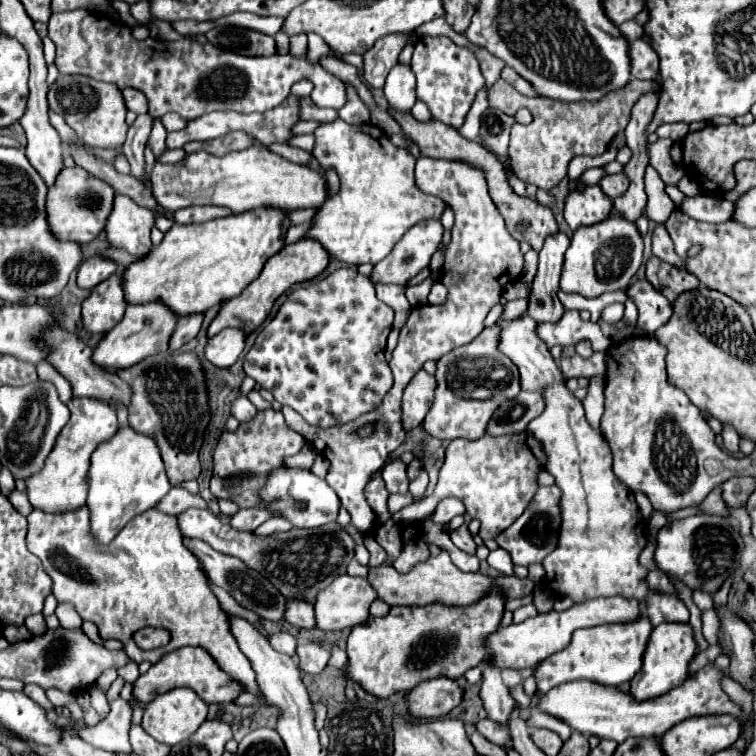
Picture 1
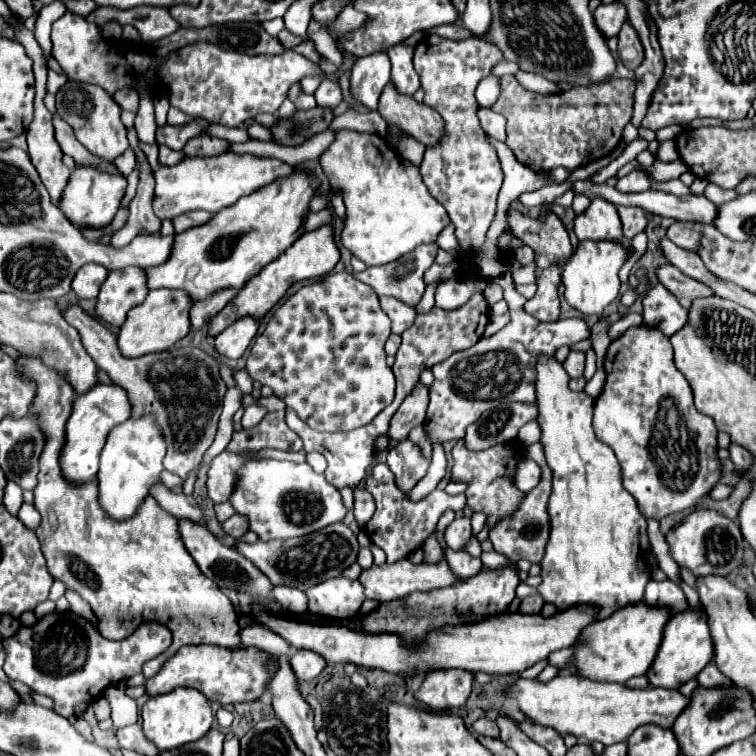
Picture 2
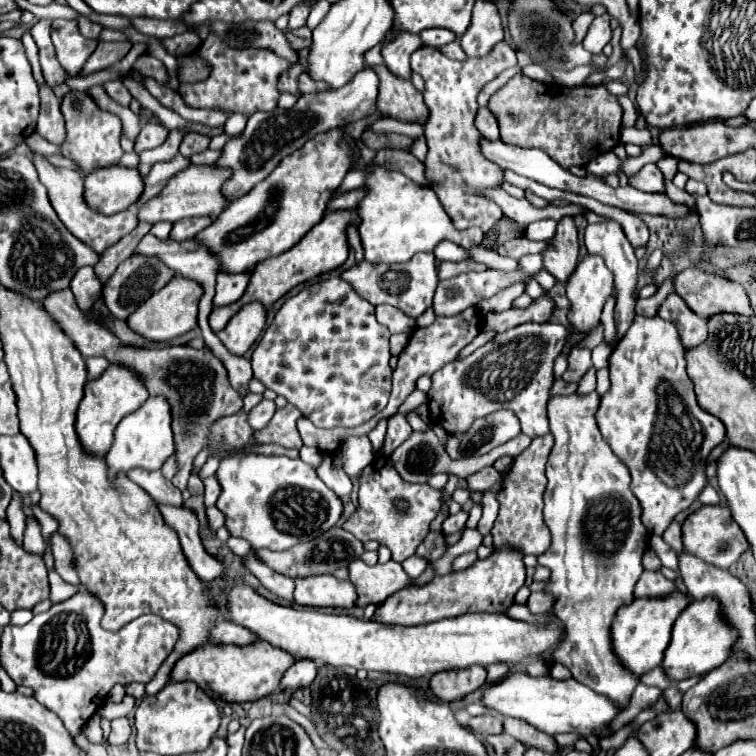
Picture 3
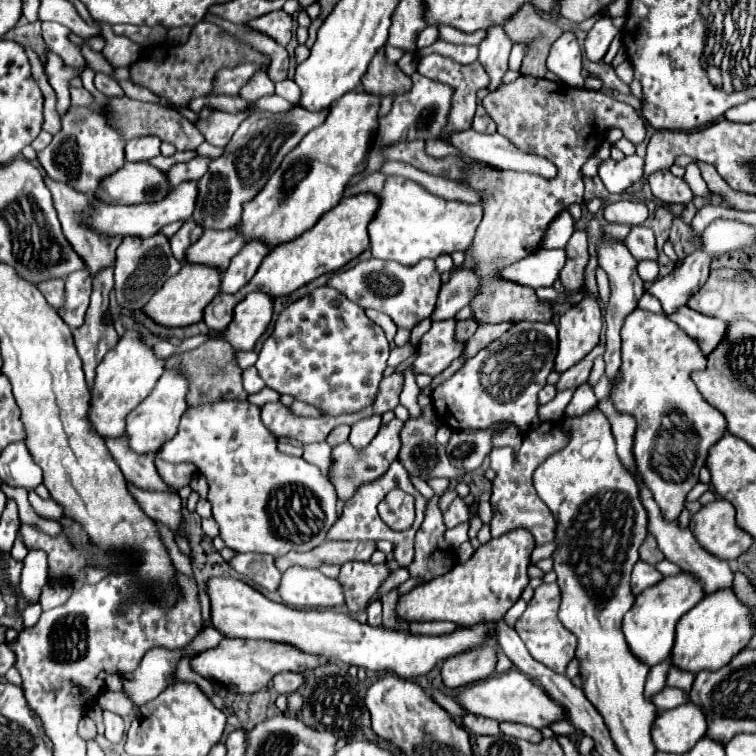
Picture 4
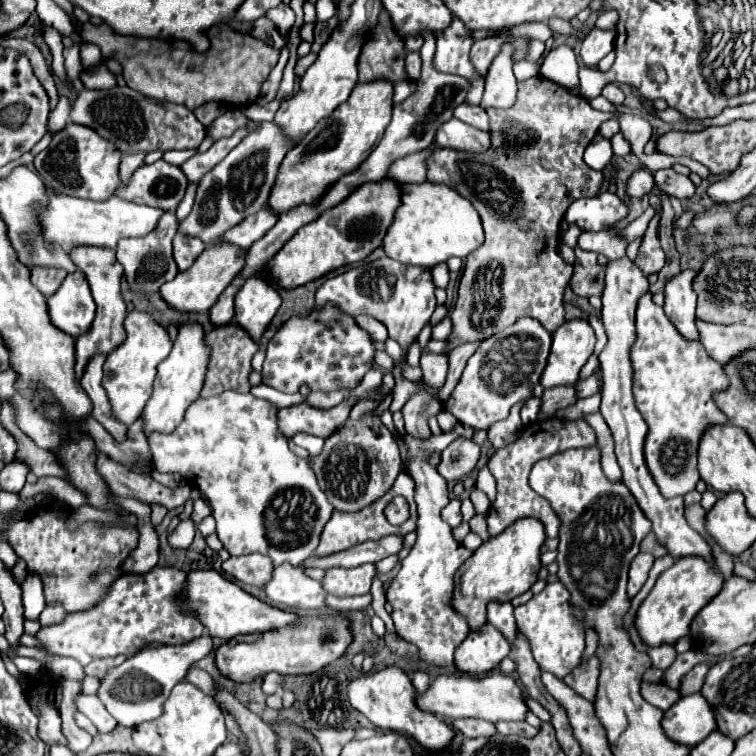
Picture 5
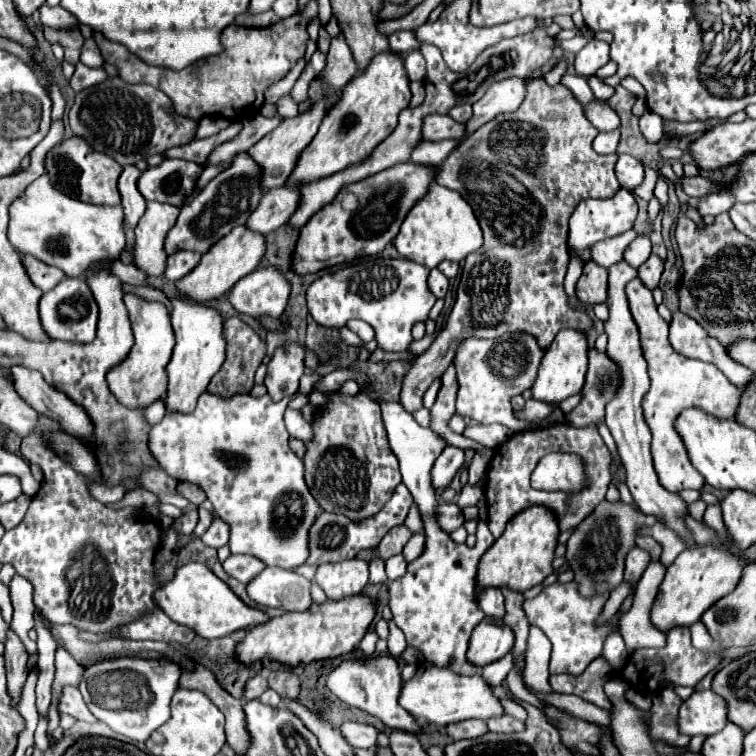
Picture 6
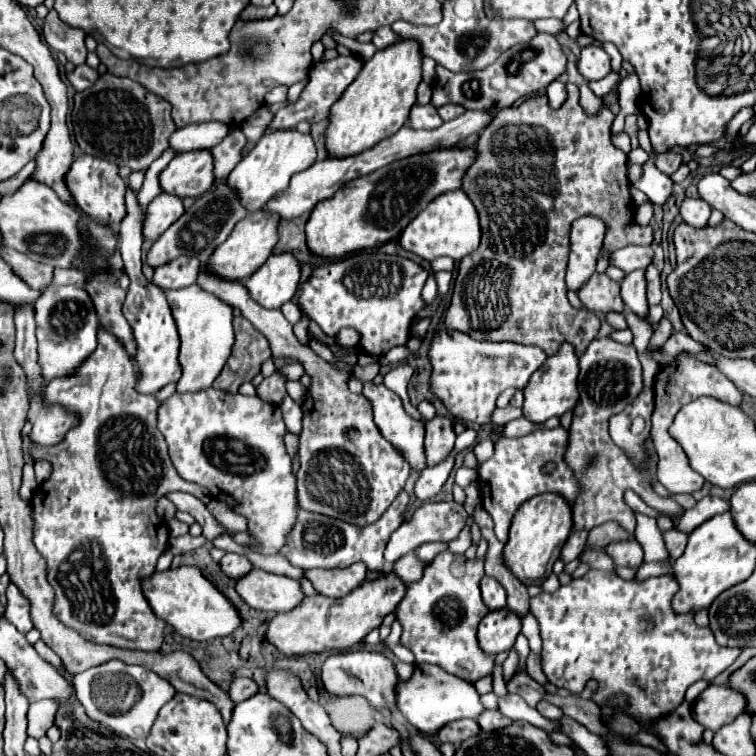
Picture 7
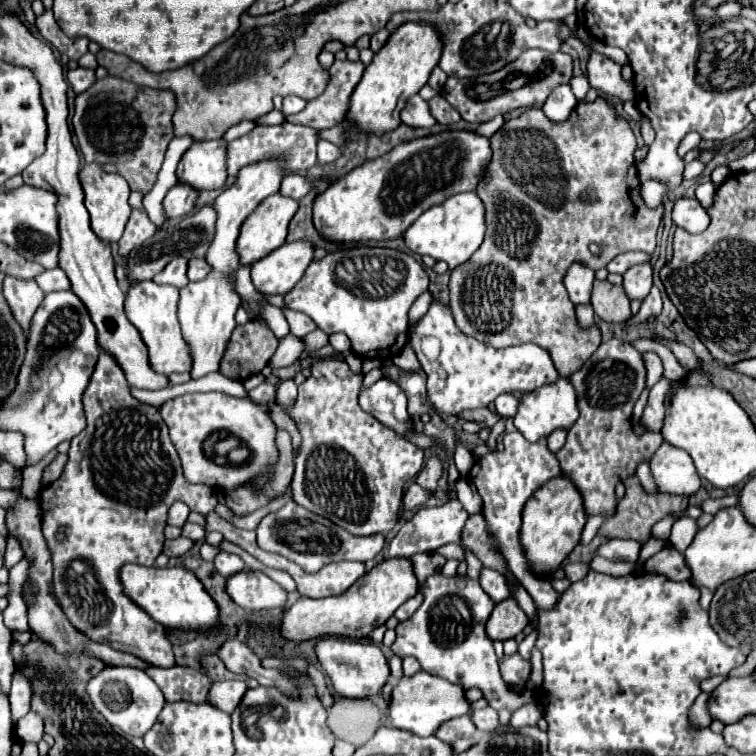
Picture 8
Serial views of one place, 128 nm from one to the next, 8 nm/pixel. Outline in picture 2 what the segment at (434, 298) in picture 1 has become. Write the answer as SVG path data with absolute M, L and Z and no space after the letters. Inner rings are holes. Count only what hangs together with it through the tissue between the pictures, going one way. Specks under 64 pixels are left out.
M484 278L474 280L446 280L436 288L436 306L450 310L450 308L460 308L460 304L468 302L468 296L472 296L472 288L486 288Z

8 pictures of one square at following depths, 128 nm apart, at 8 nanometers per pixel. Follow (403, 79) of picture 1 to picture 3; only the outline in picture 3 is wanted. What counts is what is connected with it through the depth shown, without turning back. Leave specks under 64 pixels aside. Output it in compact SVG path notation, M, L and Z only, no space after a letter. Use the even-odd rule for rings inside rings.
M400 32L392 42L388 42L382 48L382 56L384 62L388 66L388 70L392 74L396 74L398 78L410 80L412 78L412 68L410 68L410 56L416 48L422 46L422 40L418 34L410 34L410 32Z

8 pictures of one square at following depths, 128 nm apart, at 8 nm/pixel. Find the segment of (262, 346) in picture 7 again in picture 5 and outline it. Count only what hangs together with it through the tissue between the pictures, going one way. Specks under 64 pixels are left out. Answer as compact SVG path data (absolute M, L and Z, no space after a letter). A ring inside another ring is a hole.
M226 324L226 326L220 326L220 328L208 330L206 336L204 336L204 344L210 350L210 362L208 362L208 370L206 370L206 378L204 378L204 386L202 386L200 396L208 398L208 396L222 394L226 390L248 392L250 390L248 374L252 370L250 360L258 352L258 344L254 340L250 340L248 334L236 324Z

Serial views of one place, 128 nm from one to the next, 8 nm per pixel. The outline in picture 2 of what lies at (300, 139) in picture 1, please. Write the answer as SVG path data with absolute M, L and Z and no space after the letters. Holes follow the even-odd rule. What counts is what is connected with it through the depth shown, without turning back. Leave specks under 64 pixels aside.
M250 124L250 126L248 126L248 132L250 132L250 136L252 136L254 140L264 140L264 142L272 142L272 140L274 140L270 128L264 128L264 126L260 126L260 124Z

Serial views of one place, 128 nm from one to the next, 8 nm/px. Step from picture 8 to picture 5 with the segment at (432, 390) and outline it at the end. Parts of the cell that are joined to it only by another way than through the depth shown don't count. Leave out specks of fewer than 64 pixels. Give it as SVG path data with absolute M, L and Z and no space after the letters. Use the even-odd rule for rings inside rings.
M520 318L516 324L486 338L468 360L452 396L442 404L444 410L474 430L488 430L494 422L508 418L510 408L532 398L534 386L546 368L552 334L534 318Z

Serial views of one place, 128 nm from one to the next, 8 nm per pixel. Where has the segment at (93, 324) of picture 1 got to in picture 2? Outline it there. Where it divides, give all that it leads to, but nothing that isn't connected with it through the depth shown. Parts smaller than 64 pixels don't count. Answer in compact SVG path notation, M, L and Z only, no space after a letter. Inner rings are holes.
M124 268L120 272L110 272L96 298L96 318L110 326L120 326L124 324L128 310L142 304L146 294L148 288L144 288L142 268Z

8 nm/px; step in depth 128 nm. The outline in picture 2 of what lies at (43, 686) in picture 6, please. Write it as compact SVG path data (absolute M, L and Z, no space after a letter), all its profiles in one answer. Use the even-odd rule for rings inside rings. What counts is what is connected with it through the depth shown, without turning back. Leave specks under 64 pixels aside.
M22 504L20 512L18 512L18 518L20 518L30 530L36 528L36 524L40 522L40 514L36 512L36 508L34 508L32 504Z

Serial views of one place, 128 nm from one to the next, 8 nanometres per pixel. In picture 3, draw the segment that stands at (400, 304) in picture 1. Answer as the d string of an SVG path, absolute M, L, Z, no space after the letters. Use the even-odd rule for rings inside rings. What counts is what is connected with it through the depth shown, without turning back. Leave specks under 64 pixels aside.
M380 304L376 308L376 318L380 324L384 324L392 334L398 332L410 332L416 328L416 320L412 320L408 314L400 312L400 308L394 308L390 304Z

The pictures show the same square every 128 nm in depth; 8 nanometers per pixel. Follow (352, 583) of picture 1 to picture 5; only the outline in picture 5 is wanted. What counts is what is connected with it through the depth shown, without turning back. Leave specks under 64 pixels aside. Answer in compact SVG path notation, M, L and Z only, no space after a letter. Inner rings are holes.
M292 564L276 566L272 580L264 590L274 604L294 610L318 610L326 606L326 590L322 584Z

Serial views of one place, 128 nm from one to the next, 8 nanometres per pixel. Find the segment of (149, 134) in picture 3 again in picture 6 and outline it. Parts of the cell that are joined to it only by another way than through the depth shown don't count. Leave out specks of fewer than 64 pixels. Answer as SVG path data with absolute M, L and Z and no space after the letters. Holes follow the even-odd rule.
M134 164L124 166L122 174L120 174L120 196L122 196L122 208L126 214L126 242L132 244L132 228L138 224L138 218L144 214L146 202L140 196L138 188L136 188L136 180L140 176L140 170Z

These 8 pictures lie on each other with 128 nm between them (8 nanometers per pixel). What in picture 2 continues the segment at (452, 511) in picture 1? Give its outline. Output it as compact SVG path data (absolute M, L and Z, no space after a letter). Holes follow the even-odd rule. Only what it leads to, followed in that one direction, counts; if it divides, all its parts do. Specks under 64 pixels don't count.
M380 462L376 464L368 478L366 478L366 490L374 496L376 500L376 512L372 516L372 520L366 524L364 532L368 534L368 538L380 546L386 556L388 556L388 564L394 564L406 556L410 556L416 548L420 548L424 544L424 540L434 532L438 518L446 512L446 510L454 510L458 512L466 506L465 494L450 495L444 490L434 490L430 492L422 502L414 504L406 500L406 492L400 492L394 484L394 476L390 472L390 468Z

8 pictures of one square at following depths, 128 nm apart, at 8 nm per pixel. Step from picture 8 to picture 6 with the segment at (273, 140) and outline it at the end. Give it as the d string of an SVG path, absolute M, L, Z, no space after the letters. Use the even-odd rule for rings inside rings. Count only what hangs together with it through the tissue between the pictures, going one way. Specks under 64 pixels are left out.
M232 122L226 130L220 130L218 134L214 134L210 138L196 138L192 144L186 144L184 148L170 148L166 152L166 158L184 158L184 160L200 164L206 160L208 152L212 152L212 148L216 148L216 144L230 140L232 136L236 136L238 130L240 130L240 122Z

